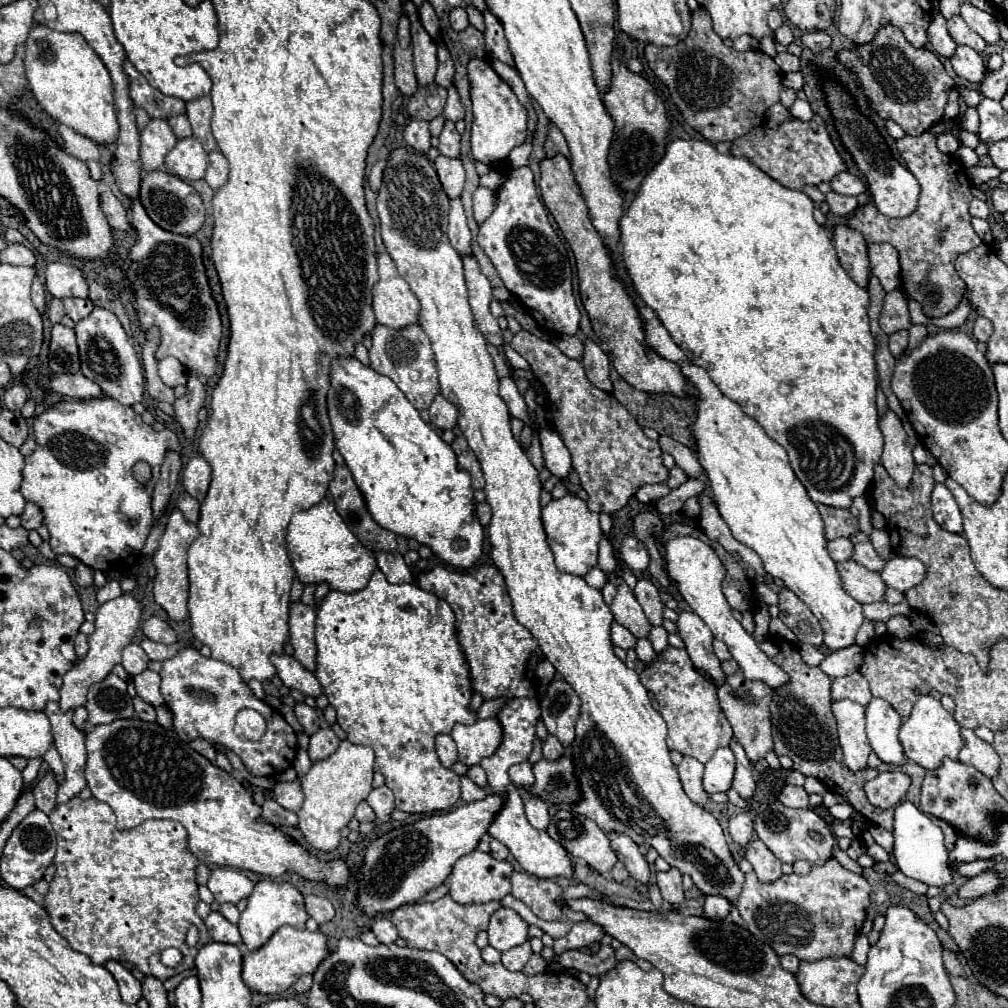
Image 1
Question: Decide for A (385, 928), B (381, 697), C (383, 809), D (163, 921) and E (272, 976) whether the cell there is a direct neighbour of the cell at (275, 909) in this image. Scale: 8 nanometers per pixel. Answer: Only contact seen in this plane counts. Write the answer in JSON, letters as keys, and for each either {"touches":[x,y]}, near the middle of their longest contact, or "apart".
{"A":"apart","B":"apart","C":"apart","D":"apart","E":{"touches":[274,932]}}

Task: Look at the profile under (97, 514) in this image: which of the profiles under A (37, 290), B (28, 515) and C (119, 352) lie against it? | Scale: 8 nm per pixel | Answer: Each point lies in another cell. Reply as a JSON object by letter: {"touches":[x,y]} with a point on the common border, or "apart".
{"A":"apart","B":{"touches":[38,508]},"C":{"touches":[116,400]}}

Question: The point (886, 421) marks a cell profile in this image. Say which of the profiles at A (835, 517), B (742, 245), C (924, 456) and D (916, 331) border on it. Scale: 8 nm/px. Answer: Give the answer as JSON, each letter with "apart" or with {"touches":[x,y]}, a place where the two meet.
{"A":"apart","B":{"touches":[882,436]},"C":{"touches":[913,456]},"D":"apart"}

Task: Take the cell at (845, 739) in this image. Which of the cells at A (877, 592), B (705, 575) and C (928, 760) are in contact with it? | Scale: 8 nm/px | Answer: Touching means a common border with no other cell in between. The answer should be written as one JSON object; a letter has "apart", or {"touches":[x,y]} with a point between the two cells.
{"A":"apart","B":"apart","C":"apart"}

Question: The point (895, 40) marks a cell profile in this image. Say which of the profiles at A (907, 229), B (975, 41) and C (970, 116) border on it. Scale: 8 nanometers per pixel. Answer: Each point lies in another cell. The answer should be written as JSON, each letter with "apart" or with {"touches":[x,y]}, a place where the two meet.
{"A":{"touches":[919,134]},"B":"apart","C":"apart"}

